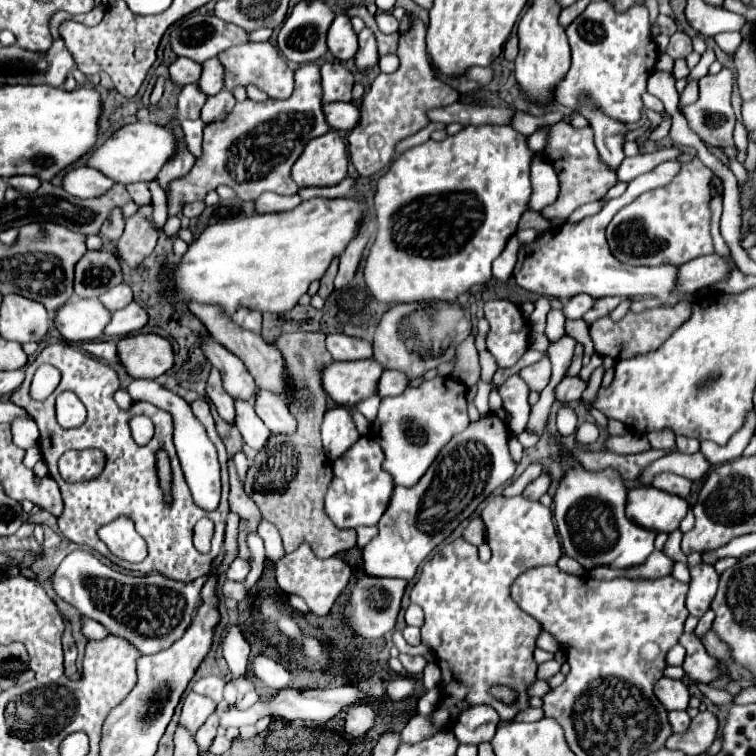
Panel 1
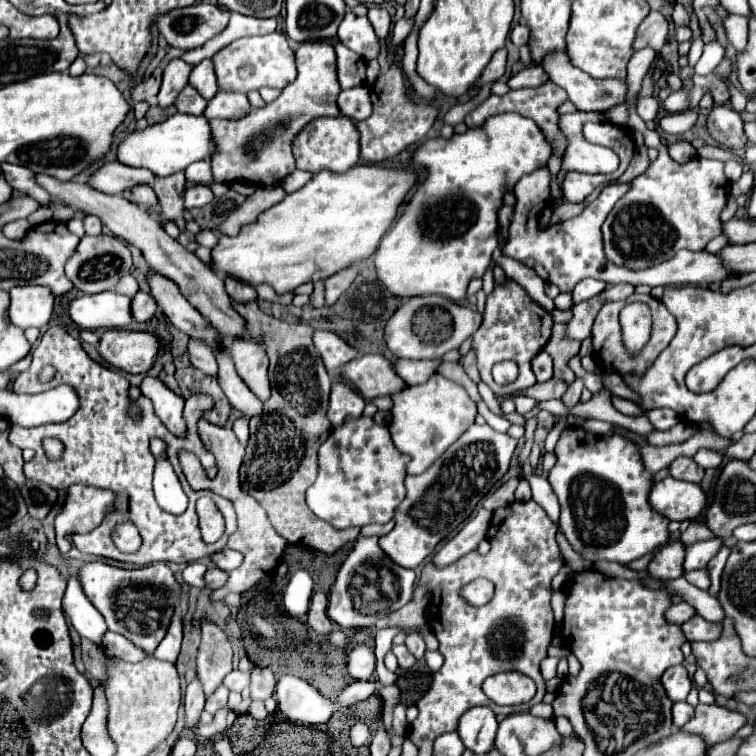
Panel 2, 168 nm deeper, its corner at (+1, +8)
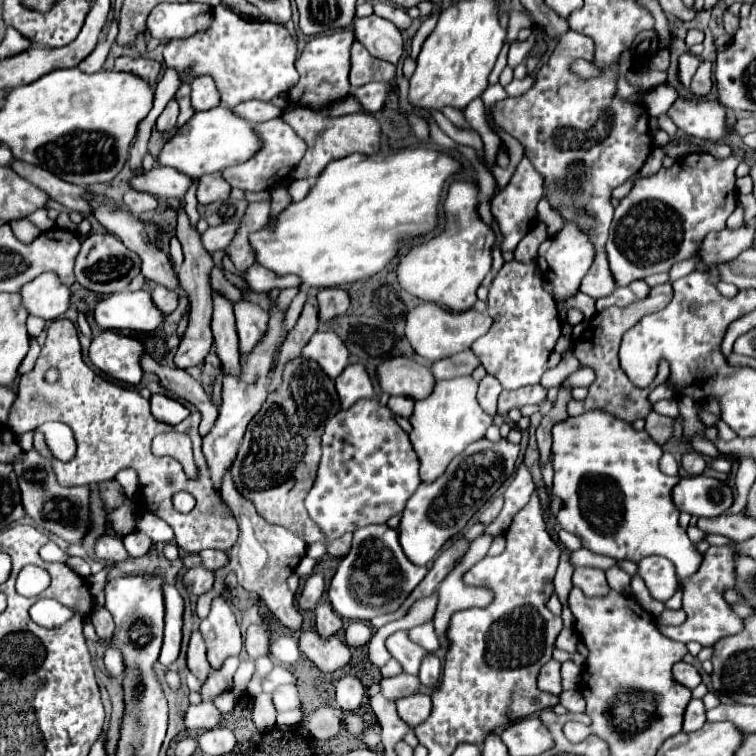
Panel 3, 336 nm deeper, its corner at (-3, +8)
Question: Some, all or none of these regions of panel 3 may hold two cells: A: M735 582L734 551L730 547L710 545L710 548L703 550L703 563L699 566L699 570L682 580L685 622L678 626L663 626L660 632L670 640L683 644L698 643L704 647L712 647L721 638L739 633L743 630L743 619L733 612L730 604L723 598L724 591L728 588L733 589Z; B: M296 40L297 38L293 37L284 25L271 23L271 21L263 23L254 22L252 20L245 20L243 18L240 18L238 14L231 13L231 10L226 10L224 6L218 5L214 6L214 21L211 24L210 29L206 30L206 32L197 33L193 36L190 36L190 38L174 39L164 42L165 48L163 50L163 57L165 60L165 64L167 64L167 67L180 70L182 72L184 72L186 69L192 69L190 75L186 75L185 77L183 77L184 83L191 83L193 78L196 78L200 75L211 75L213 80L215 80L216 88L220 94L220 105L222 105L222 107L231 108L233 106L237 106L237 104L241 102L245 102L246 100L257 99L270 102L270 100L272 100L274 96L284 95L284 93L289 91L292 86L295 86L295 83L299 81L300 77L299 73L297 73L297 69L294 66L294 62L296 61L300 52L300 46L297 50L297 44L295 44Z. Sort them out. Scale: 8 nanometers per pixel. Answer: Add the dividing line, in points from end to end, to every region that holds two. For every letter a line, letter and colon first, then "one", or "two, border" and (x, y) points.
A: one
B: one

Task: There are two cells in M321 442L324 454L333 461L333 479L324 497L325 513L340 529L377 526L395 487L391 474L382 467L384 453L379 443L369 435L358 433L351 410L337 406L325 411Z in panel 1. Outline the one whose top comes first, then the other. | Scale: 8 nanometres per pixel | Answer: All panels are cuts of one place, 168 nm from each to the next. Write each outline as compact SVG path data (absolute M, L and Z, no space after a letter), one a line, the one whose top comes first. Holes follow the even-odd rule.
M335 406L325 411L321 426L321 442L329 461L341 458L360 437L351 410Z
M361 435L354 446L333 461L333 479L325 491L325 513L340 529L356 529L358 526L377 526L382 514L387 510L389 500L394 491L394 481L382 467L384 453L379 443Z

